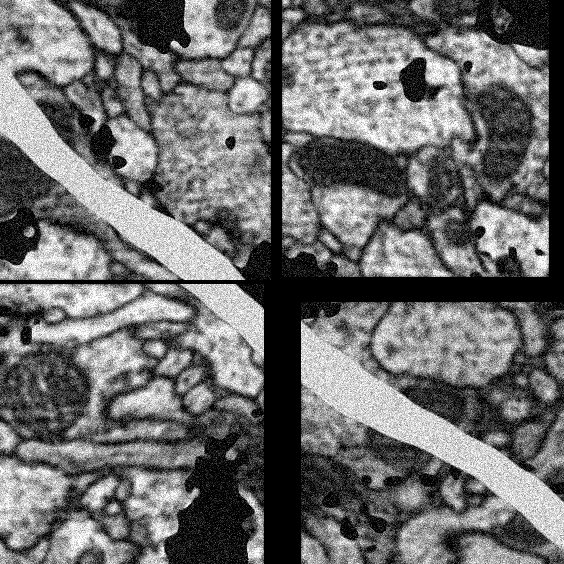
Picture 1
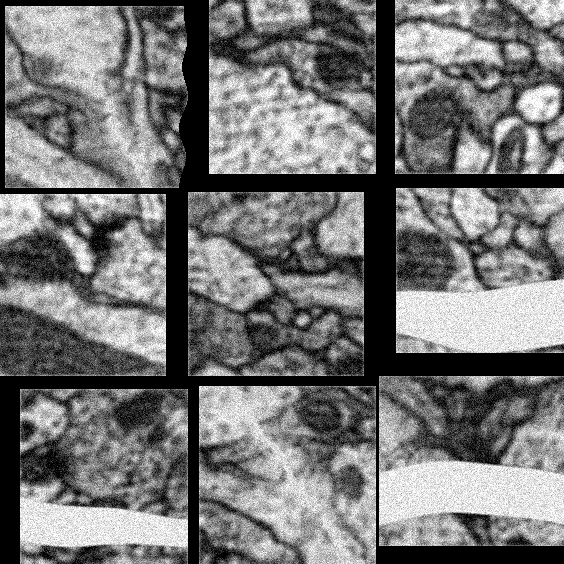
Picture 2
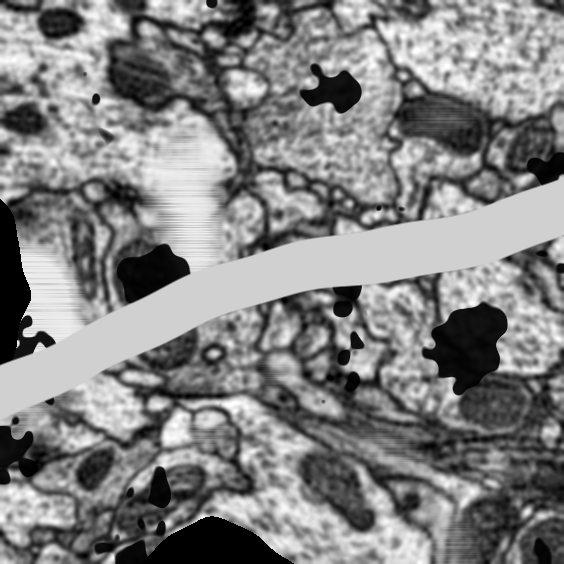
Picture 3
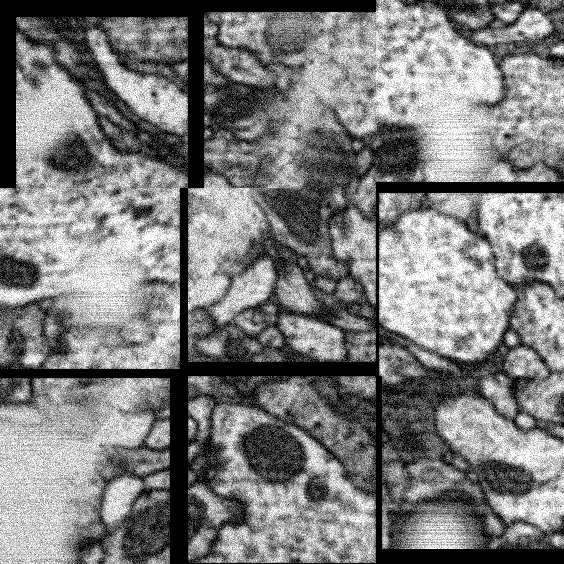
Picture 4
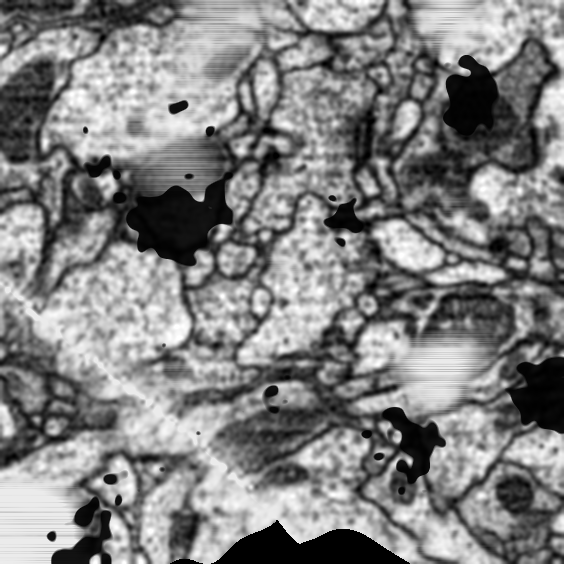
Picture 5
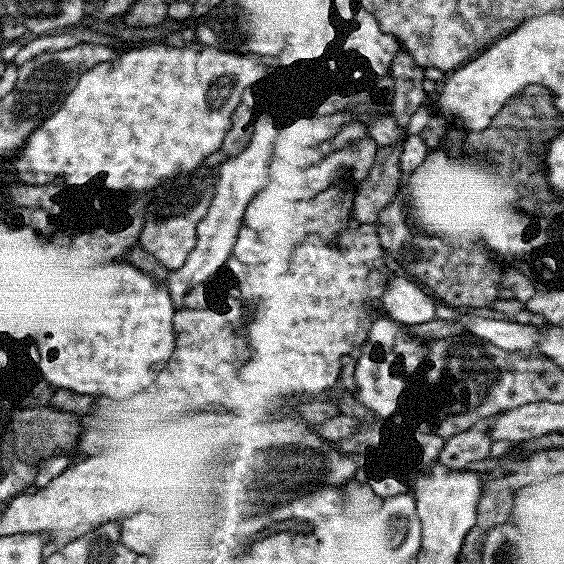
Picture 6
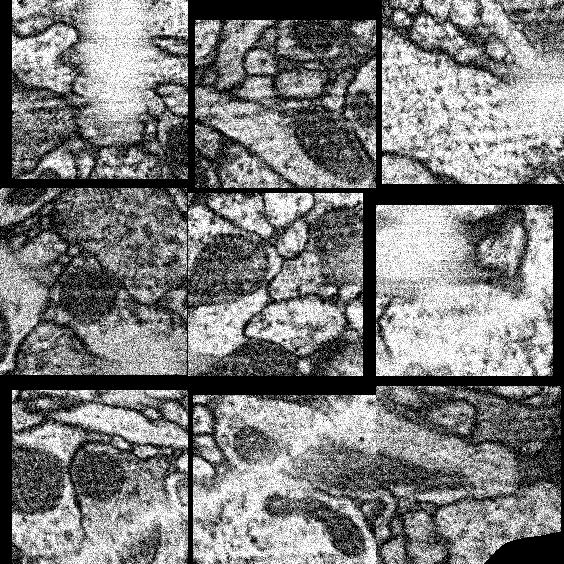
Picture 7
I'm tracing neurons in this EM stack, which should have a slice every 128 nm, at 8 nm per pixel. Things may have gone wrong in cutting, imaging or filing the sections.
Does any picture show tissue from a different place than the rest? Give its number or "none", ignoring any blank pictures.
none

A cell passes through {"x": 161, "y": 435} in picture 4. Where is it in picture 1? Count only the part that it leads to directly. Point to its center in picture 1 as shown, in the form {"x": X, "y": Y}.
{"x": 98, "y": 495}

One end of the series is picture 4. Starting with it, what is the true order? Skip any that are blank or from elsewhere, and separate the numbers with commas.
4, 3, 1, 5, 6, 2, 7

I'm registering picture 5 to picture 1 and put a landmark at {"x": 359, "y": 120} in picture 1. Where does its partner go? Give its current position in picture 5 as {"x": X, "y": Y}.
{"x": 164, "y": 115}

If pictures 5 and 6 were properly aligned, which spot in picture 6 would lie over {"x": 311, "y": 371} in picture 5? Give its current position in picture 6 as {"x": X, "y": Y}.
{"x": 302, "y": 416}

